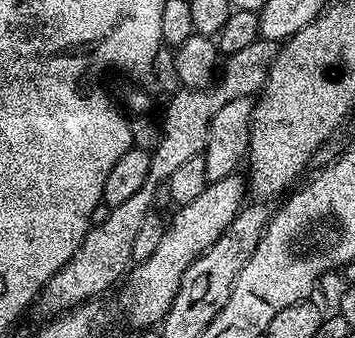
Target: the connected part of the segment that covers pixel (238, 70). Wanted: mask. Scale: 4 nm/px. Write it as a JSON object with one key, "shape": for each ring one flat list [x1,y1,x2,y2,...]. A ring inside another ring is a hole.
{"shape":[[260,39,249,43,249,47,230,54,222,62,221,72,211,88,181,88,178,92,170,94,168,101,171,102,167,105,167,114,161,117,159,146,153,151,147,182,143,184,141,191,135,192,125,203,111,206,105,223,92,224,81,247,77,247,73,259,69,259,69,263,65,263,65,267,61,267,61,271,53,275,49,283,43,285,37,298,37,309,47,313,43,315,65,313,85,301,102,298,102,293,113,288,115,281,117,285,124,280,133,261,133,243,140,234,141,223,145,222,146,217,153,213,157,205,155,186,170,179,173,171,177,171,177,167,182,167,187,160,202,154,209,135,209,123,213,115,217,115,217,111,225,107,225,103,258,94,279,50,280,46,274,41]]}

